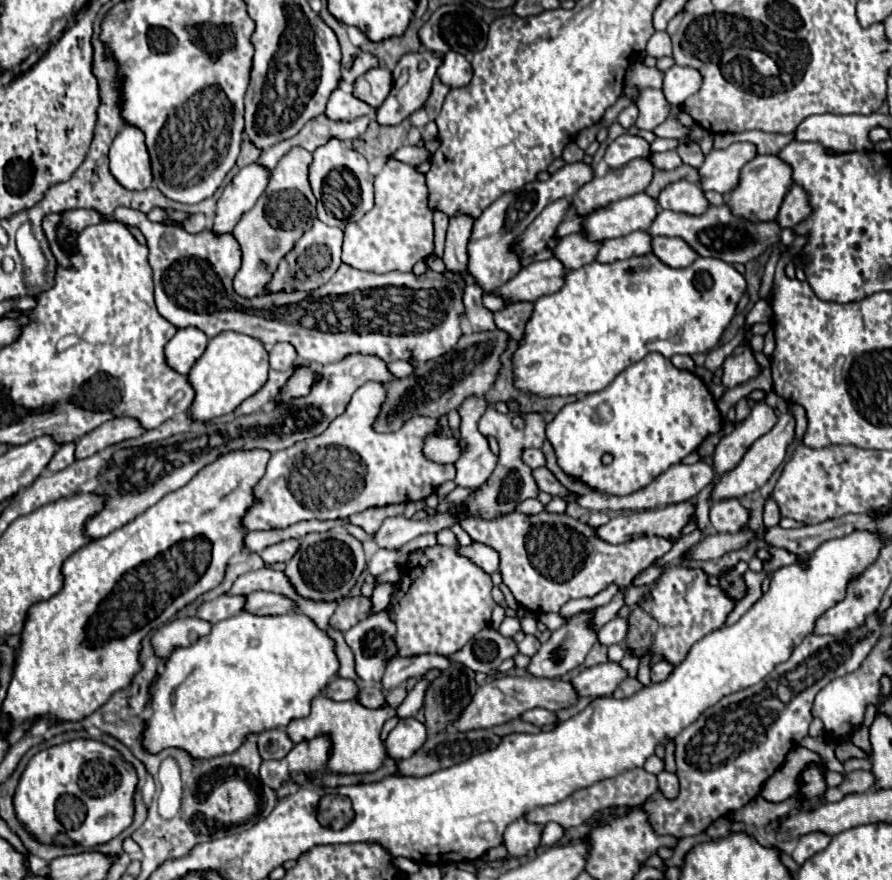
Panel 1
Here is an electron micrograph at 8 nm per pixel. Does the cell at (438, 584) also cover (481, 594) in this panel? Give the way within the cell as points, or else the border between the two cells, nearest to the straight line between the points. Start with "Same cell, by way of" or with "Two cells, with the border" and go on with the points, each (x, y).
Same cell, by way of (453, 597)

